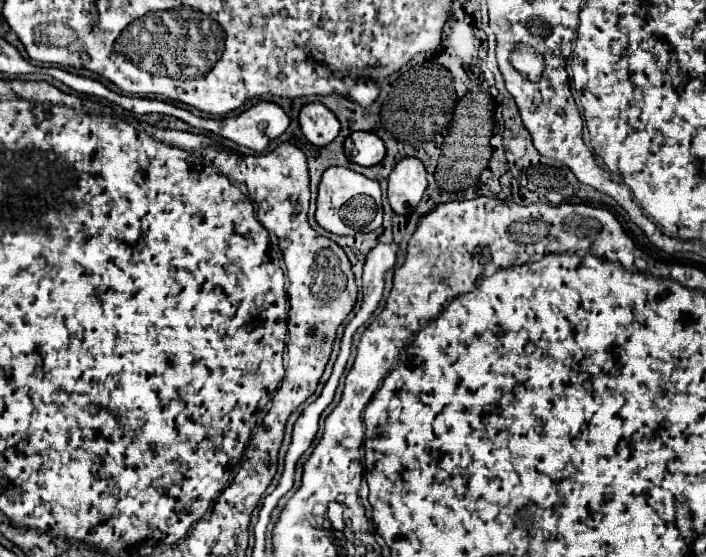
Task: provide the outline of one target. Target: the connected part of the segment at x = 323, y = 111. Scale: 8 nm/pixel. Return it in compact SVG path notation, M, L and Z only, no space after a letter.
M309 102L301 108L299 124L307 140L315 146L327 146L333 142L341 130L337 116L321 102Z

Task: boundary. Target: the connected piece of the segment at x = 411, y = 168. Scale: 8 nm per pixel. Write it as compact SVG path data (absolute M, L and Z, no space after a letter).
M417 158L397 162L389 174L389 204L395 214L409 216L427 190L427 170Z

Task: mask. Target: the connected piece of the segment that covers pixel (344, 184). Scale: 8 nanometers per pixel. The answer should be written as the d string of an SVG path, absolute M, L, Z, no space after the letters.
M329 168L323 172L319 182L317 196L317 212L315 220L321 228L333 234L357 234L357 232L373 232L383 222L383 206L381 206L381 188L375 180L365 178L349 168Z

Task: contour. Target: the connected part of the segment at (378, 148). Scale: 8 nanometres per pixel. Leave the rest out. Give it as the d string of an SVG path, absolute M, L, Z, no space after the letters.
M353 132L345 140L345 154L359 166L375 166L385 158L385 144L373 132Z

